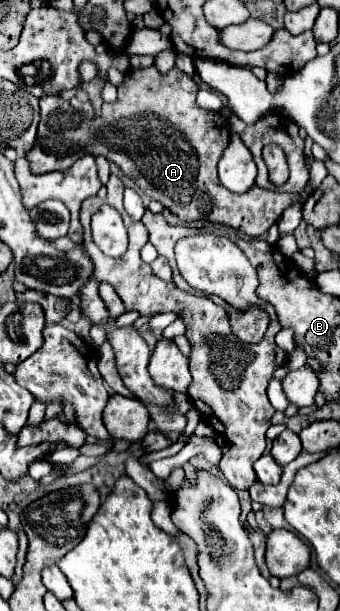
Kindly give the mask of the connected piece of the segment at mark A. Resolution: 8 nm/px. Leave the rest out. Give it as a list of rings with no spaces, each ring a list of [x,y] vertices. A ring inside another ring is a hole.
[[[157,67],[147,69],[131,69],[125,73],[125,81],[117,87],[119,95],[115,103],[103,103],[103,111],[97,119],[87,119],[81,111],[73,109],[69,101],[57,95],[43,95],[41,97],[41,121],[37,131],[35,147],[25,155],[33,173],[49,173],[49,171],[65,171],[83,155],[103,155],[105,159],[113,161],[123,175],[133,179],[139,189],[151,199],[163,203],[171,213],[175,213],[181,221],[213,221],[221,225],[229,225],[251,239],[257,239],[269,231],[273,223],[279,221],[283,211],[293,205],[301,203],[297,193],[275,193],[261,187],[251,187],[251,191],[243,195],[235,195],[227,191],[219,177],[217,177],[217,161],[221,159],[227,143],[229,143],[229,119],[219,111],[205,111],[197,105],[197,83],[179,71],[177,67],[167,71],[165,75],[157,71]]]

